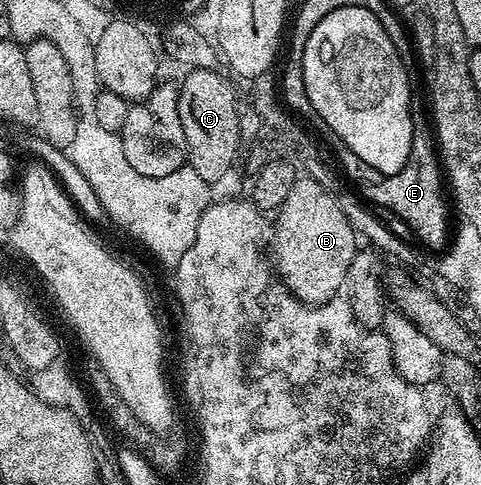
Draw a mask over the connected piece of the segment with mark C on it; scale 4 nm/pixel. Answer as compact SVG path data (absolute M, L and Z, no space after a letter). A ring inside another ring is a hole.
M191 68L186 73L183 83L177 86L181 128L185 128L187 145L186 165L191 166L201 180L215 184L218 178L226 176L241 145L237 128L237 97L218 69Z

